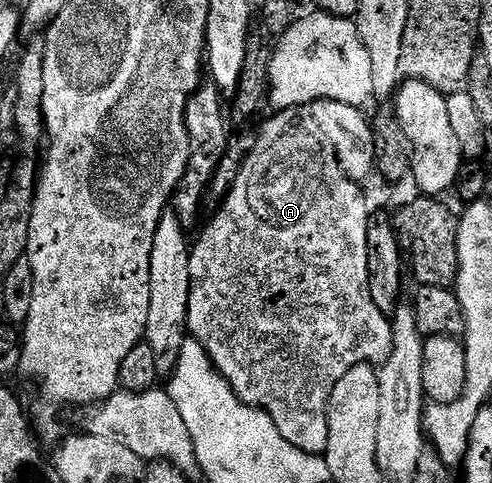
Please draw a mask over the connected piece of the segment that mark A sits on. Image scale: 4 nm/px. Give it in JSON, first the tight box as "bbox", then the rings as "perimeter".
{"bbox":[186,108,394,456],"perimeter":[[[283,108],[273,113],[275,116],[263,126],[262,129],[257,129],[254,137],[254,145],[252,150],[246,154],[246,161],[242,163],[242,169],[238,171],[236,182],[232,186],[232,190],[227,194],[226,199],[221,201],[218,213],[211,218],[206,224],[206,229],[202,232],[202,237],[197,241],[193,241],[190,249],[190,265],[192,266],[192,290],[188,298],[188,322],[186,327],[189,335],[196,341],[200,342],[200,346],[204,346],[204,350],[208,354],[208,358],[214,363],[214,369],[224,377],[232,386],[232,390],[244,401],[248,406],[253,408],[262,408],[272,418],[272,422],[276,422],[276,430],[280,430],[280,434],[284,434],[284,439],[292,442],[292,446],[296,446],[296,450],[304,450],[313,456],[321,456],[326,451],[328,446],[328,402],[332,398],[332,390],[336,390],[336,382],[340,382],[340,378],[344,378],[344,374],[348,374],[348,370],[352,370],[352,366],[360,366],[361,364],[373,364],[381,366],[391,356],[392,342],[394,335],[391,330],[391,317],[385,316],[376,308],[372,302],[371,291],[368,286],[368,222],[372,213],[371,206],[366,205],[366,196],[362,193],[363,185],[359,181],[348,178],[348,174],[344,174],[344,170],[340,166],[340,162],[336,158],[336,154],[332,150],[332,146],[326,138],[320,135],[315,129],[313,123],[309,119],[306,120],[301,115],[303,114],[296,108]]]}

